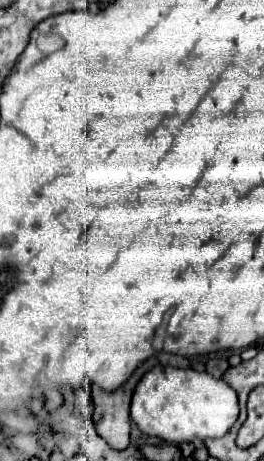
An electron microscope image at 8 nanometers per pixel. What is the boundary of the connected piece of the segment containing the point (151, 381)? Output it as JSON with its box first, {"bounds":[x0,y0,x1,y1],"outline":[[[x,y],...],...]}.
{"bounds":[131,367,239,445],"outline":[[[175,367],[151,369],[137,383],[135,393],[133,393],[133,401],[131,401],[131,421],[137,425],[137,429],[143,435],[159,437],[165,443],[173,443],[173,445],[223,437],[233,427],[237,417],[239,417],[237,393],[223,379],[215,379],[209,373],[199,373],[193,369],[175,369]]]}

